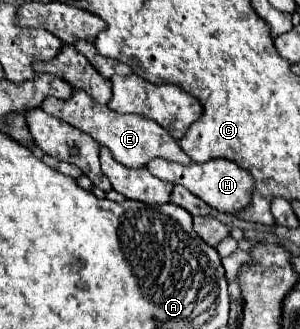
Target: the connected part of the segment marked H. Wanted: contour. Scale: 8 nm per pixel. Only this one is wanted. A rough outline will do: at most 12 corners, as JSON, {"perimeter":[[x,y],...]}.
{"perimeter":[[151,159],[151,175],[183,185],[207,205],[235,213],[253,181],[227,159],[179,165]]}

